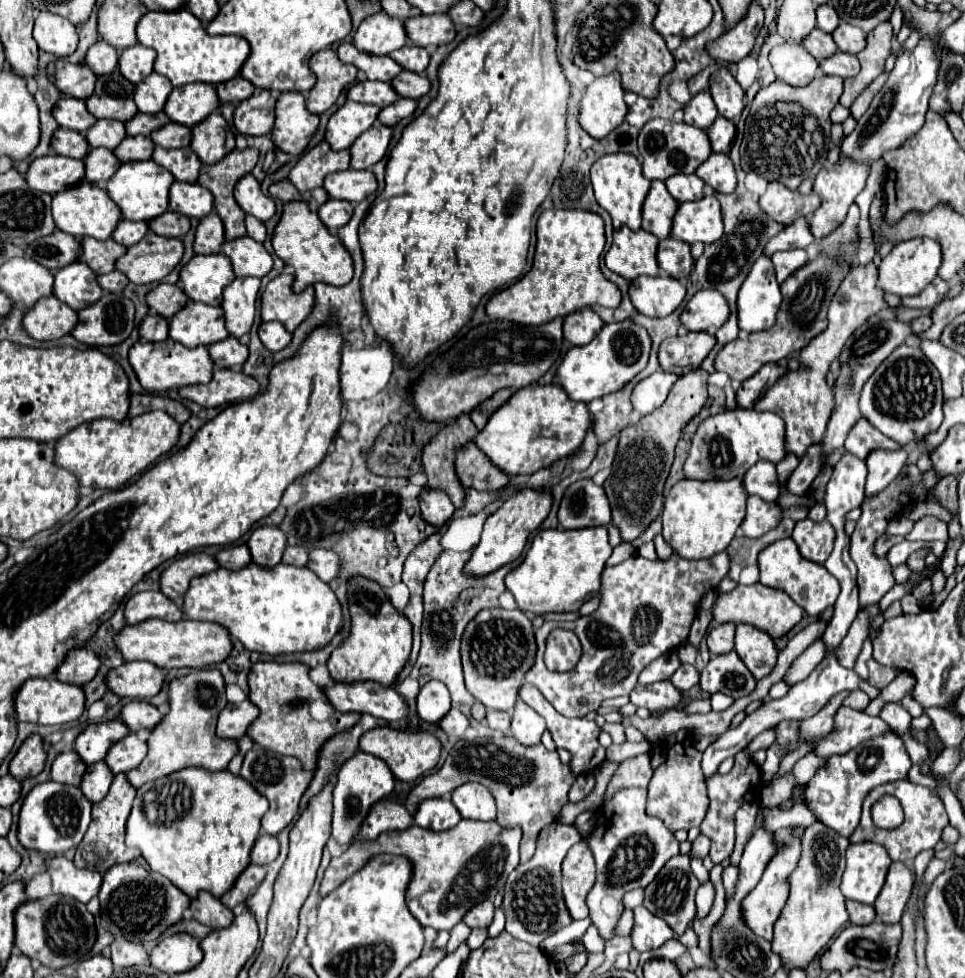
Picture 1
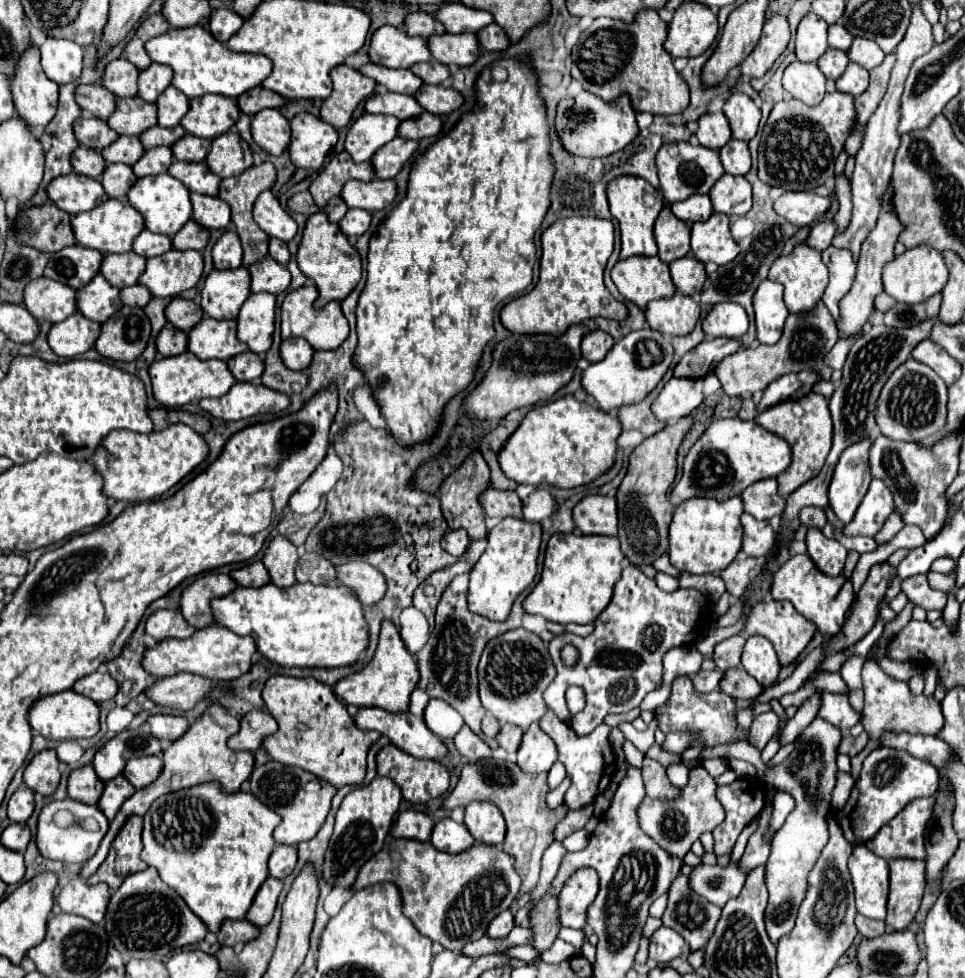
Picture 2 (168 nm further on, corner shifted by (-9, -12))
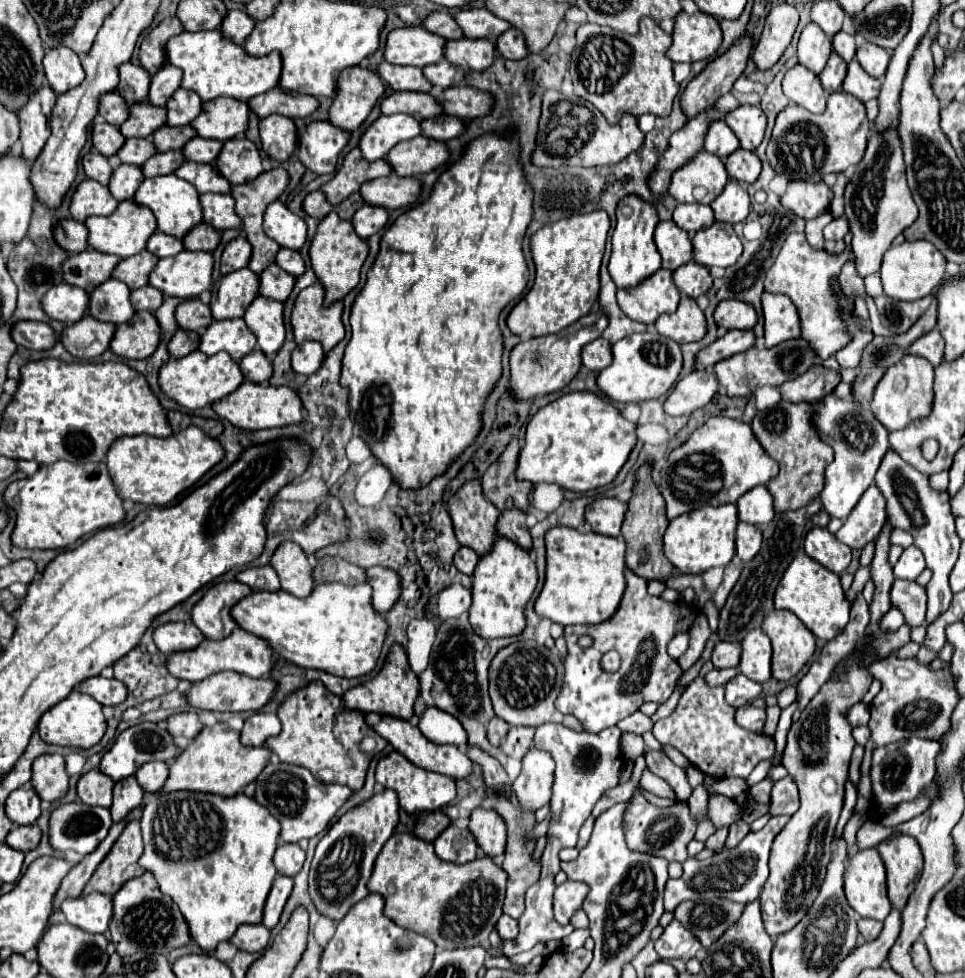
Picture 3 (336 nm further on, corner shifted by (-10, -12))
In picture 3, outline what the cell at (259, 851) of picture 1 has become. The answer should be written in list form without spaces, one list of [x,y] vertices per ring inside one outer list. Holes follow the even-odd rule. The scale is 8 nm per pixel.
[[[284,843],[274,853],[274,865],[280,875],[294,877],[304,865],[304,851],[300,849],[300,845]]]

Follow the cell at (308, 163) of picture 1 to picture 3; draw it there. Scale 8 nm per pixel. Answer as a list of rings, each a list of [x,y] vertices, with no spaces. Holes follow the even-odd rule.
[[[352,149],[346,157],[342,167],[334,173],[334,177],[322,185],[322,191],[328,199],[328,203],[336,205],[348,195],[356,193],[364,181],[376,179],[376,177],[386,177],[390,175],[392,169],[384,159],[378,161],[366,161],[358,149]]]

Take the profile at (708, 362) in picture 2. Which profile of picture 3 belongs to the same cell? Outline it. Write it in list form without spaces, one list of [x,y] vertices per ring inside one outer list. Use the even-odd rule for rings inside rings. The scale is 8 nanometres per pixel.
[[[752,329],[748,331],[726,331],[722,337],[718,337],[714,343],[710,343],[708,347],[704,347],[702,351],[696,353],[696,361],[694,367],[706,369],[708,365],[714,365],[722,359],[728,359],[736,353],[742,353],[746,349],[750,349],[754,345],[754,333]]]

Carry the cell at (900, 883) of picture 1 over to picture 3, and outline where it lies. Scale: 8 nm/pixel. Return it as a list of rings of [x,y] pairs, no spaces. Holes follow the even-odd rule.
[[[894,837],[878,845],[888,877],[888,899],[898,911],[908,903],[922,871],[922,853],[912,837]]]

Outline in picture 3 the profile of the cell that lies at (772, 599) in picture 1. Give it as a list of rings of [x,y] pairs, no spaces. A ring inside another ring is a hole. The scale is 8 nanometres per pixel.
[[[786,609],[770,611],[762,623],[762,631],[770,637],[774,649],[772,677],[778,681],[790,681],[814,655],[814,635],[792,611]]]

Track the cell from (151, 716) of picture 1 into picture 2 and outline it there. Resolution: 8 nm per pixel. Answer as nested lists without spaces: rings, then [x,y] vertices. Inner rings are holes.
[[[151,715],[147,719],[151,733],[159,739],[179,739],[187,729],[189,729],[189,721],[185,717],[179,715]]]

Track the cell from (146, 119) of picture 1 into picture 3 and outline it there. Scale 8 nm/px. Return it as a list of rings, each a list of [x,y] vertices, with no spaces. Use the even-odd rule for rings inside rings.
[[[164,125],[158,131],[154,131],[152,143],[154,143],[156,151],[162,153],[162,151],[170,151],[170,149],[182,149],[194,135],[196,135],[196,131],[190,125],[184,125],[184,127]]]

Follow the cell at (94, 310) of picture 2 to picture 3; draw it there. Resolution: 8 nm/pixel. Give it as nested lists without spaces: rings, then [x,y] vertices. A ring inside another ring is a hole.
[[[108,279],[90,293],[88,315],[114,325],[126,323],[134,315],[128,295],[130,289],[126,287],[126,283],[118,279]]]

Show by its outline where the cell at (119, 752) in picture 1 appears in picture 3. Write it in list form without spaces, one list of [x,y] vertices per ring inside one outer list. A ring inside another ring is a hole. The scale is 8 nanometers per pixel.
[[[148,761],[136,771],[136,779],[146,793],[156,793],[168,777],[168,765],[164,761]]]

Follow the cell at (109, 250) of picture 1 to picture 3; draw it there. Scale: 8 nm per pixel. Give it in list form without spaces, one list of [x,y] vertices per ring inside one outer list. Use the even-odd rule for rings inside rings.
[[[142,251],[138,255],[132,255],[128,259],[122,259],[118,265],[116,265],[116,271],[112,273],[112,277],[124,281],[130,289],[138,289],[138,287],[144,287],[148,283],[148,275],[152,271],[152,267],[156,265],[158,257],[148,253],[148,251]]]

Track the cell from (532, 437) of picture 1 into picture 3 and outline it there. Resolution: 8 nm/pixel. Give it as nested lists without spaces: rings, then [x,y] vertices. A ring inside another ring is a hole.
[[[574,391],[574,393],[562,395],[556,401],[538,409],[538,413],[530,419],[530,423],[526,427],[526,435],[524,435],[524,447],[518,455],[516,479],[520,479],[520,481],[526,479],[530,483],[540,483],[540,481],[556,483],[562,489],[570,489],[570,491],[578,491],[578,493],[608,485],[618,475],[618,471],[626,463],[626,459],[636,443],[634,429],[636,429],[636,425],[626,421],[620,415],[618,407],[614,407],[612,403],[604,401],[602,397],[598,397],[594,393]]]

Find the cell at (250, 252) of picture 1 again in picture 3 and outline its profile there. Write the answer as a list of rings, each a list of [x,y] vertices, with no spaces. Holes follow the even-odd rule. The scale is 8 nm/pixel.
[[[272,263],[260,273],[260,295],[264,297],[286,301],[292,293],[292,287],[294,287],[294,275],[286,273],[276,263]]]

